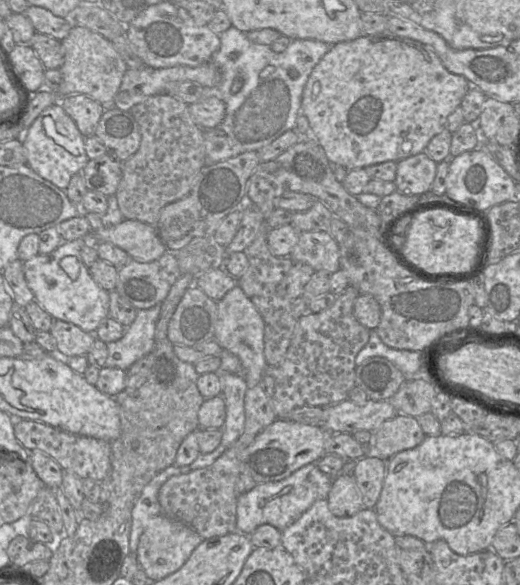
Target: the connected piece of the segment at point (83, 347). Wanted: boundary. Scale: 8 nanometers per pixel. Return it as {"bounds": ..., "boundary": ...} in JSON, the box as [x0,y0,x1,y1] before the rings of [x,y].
{"bounds":[49,320,96,359],"boundary":[[[54,320],[49,332],[56,341],[57,355],[64,359],[86,355],[96,340],[95,334],[62,320]]]}

